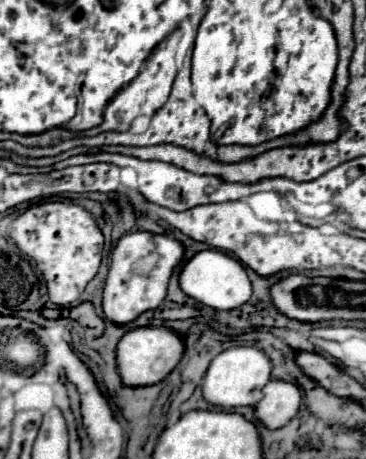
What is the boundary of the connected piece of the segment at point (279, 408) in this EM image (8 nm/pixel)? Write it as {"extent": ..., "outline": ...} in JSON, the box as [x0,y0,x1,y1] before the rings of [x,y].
{"extent":[254,380,302,428],"outline":[[[270,380],[266,388],[262,388],[262,392],[264,398],[254,406],[254,412],[266,428],[282,428],[298,414],[302,394],[296,384],[284,380]]]}

